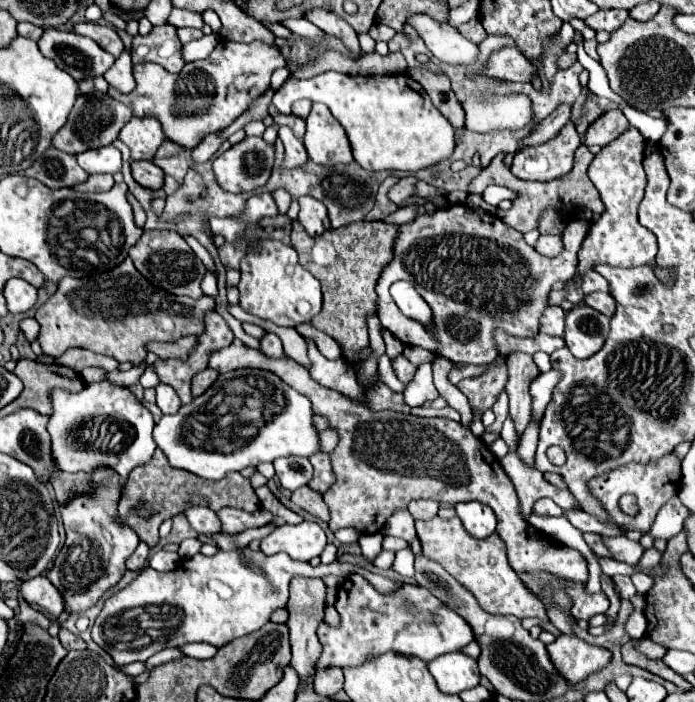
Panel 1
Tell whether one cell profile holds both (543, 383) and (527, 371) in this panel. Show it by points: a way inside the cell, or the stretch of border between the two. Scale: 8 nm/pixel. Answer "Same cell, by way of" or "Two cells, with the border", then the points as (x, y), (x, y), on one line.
Two cells, with the border (533, 421), (533, 399), (529, 391), (529, 385), (531, 384), (531, 381), (533, 381), (533, 379), (535, 379), (535, 377), (539, 375), (540, 372)

